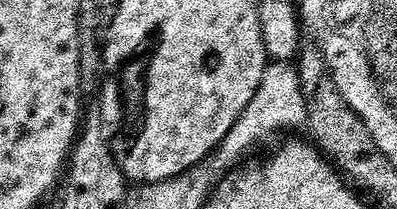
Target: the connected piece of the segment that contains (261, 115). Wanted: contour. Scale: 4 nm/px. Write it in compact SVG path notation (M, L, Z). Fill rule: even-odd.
M289 61L266 62L251 101L222 139L219 155L225 159L237 159L252 143L267 138L272 131L281 131L284 127L297 127L300 123L302 126L305 122L305 98L299 85L296 66Z

